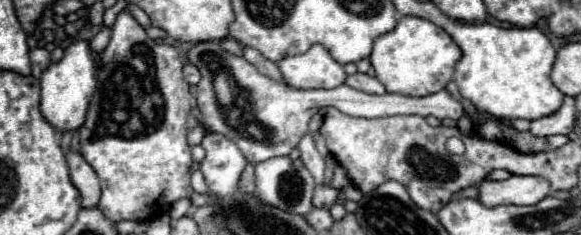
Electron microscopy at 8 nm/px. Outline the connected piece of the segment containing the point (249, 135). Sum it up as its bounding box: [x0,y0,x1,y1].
[187,42,465,164]

